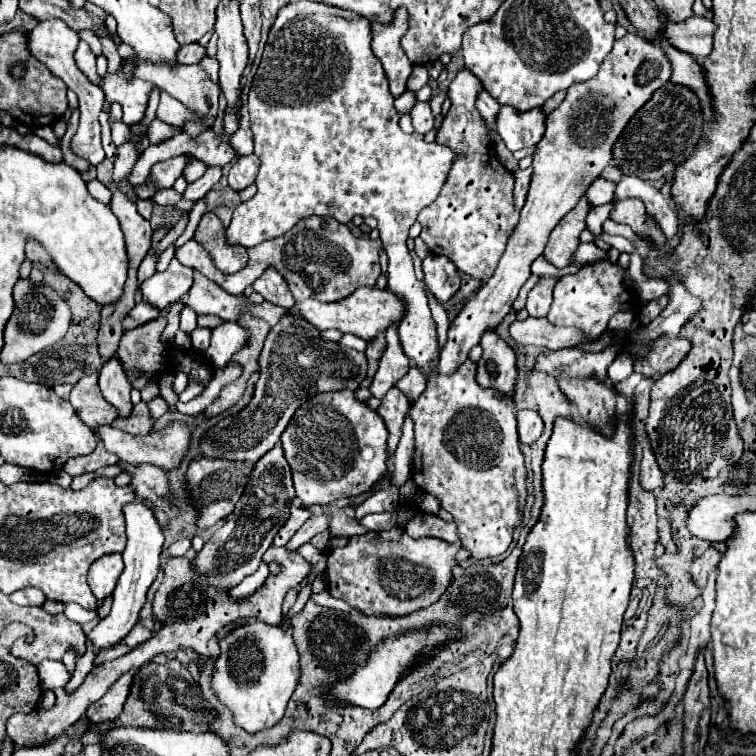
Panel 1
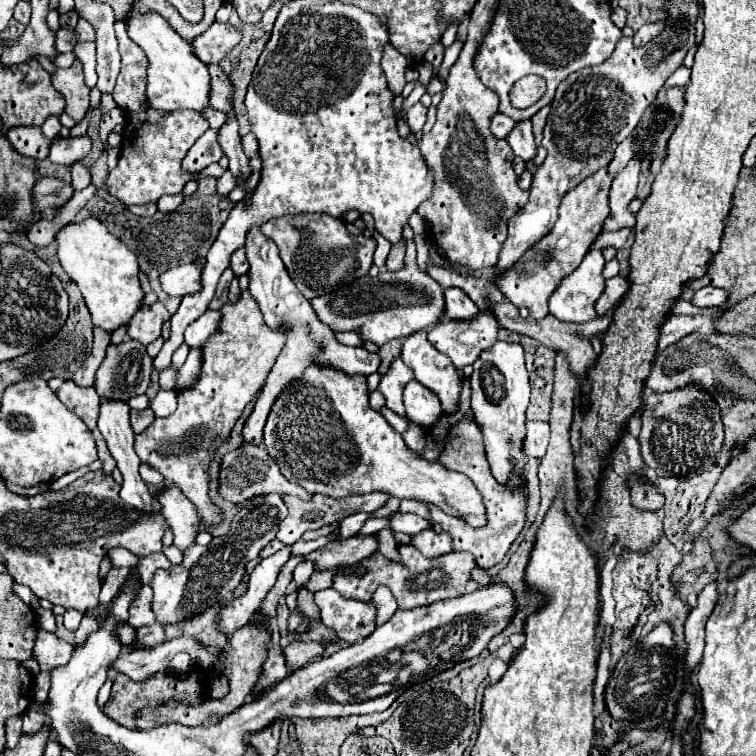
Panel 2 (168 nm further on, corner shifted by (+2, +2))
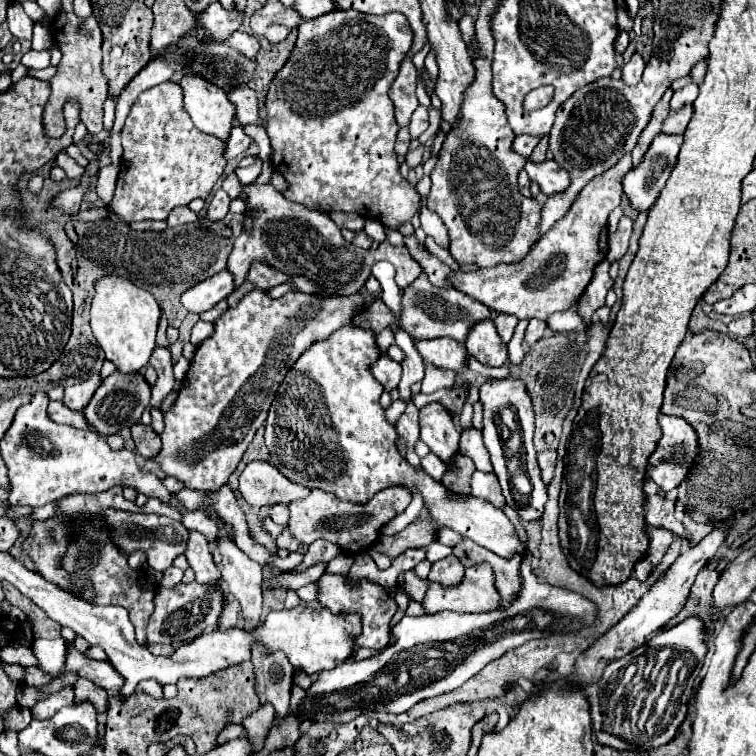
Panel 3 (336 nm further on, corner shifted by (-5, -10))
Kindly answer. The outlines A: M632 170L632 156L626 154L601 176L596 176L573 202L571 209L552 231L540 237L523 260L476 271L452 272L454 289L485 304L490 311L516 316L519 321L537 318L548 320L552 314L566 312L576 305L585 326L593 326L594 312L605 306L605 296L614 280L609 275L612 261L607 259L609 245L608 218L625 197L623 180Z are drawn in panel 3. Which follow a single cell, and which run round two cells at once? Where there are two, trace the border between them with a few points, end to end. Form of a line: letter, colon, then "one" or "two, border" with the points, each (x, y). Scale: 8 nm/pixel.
A: two, border (606, 259), (603, 259), (594, 268), (592, 278), (575, 300), (575, 303)

